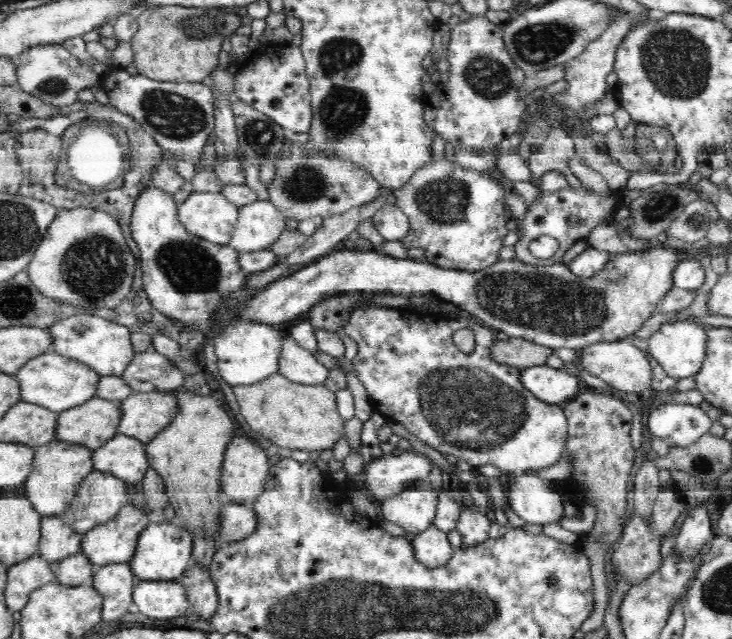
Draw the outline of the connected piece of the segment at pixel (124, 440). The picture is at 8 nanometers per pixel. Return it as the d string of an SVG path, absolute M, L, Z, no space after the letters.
M119 432L107 443L104 443L102 447L93 450L92 460L95 470L109 473L116 476L116 478L124 480L128 491L140 485L144 475L147 474L147 470L150 468L150 464L147 461L146 443Z

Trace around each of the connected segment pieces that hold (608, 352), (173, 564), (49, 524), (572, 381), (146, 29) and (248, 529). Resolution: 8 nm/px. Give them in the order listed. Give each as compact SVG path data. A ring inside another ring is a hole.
M632 335L615 341L604 341L584 347L579 351L579 361L584 370L591 375L604 380L612 387L622 392L637 392L650 389L652 384L652 369L646 354L642 353L632 342Z
M148 523L140 534L137 542L135 556L129 561L132 573L139 581L174 581L179 580L184 571L190 567L191 556L194 550L193 534L176 523Z
M63 516L41 518L39 556L48 563L56 563L81 552L83 533L76 531Z
M548 365L521 369L521 383L540 400L563 405L578 394L578 377Z
M156 5L144 8L144 12L137 18L139 27L132 36L134 49L133 65L140 75L158 81L191 81L206 82L208 76L219 67L218 53L224 40L230 38L234 31L242 26L240 17L236 13L226 12L228 7L194 8L178 7L174 5Z
M230 503L222 506L222 519L219 523L219 534L215 538L218 548L250 536L258 524L258 517L251 505Z

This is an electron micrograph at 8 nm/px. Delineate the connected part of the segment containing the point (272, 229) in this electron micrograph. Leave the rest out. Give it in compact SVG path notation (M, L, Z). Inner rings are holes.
M256 199L239 208L238 222L229 245L240 252L265 249L286 230L287 217L270 201Z

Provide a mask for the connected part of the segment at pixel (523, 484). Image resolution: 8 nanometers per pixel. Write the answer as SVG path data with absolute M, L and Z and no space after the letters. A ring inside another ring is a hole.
M532 474L515 476L508 488L506 506L530 524L550 524L565 516L563 503L553 483Z

